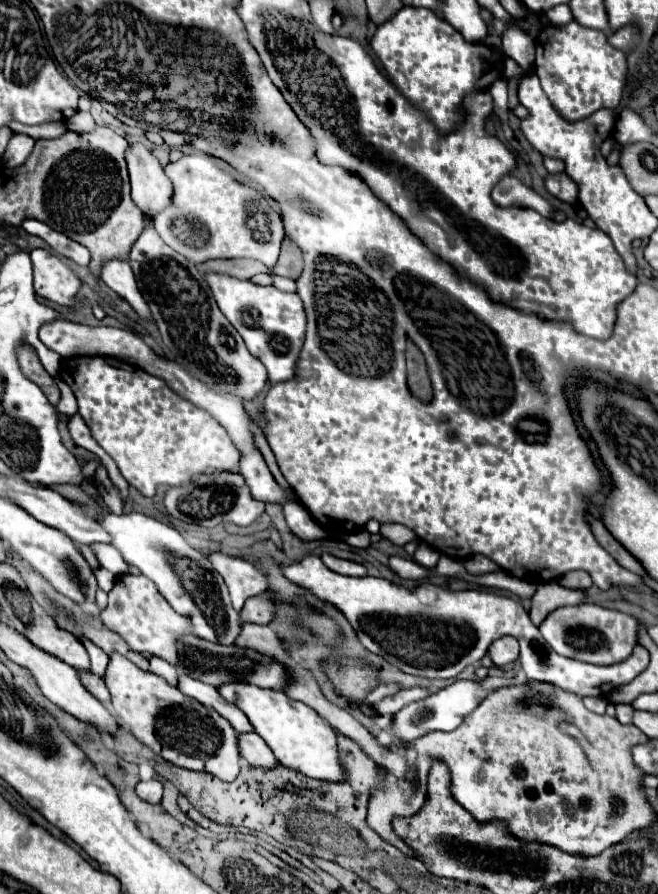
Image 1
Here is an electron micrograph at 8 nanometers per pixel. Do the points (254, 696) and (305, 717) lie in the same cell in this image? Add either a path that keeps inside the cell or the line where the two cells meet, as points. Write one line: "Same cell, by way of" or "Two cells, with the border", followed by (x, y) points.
Same cell, by way of (283, 716)

